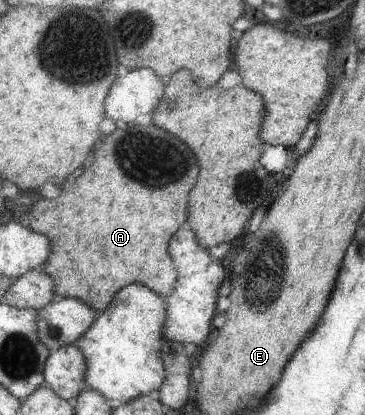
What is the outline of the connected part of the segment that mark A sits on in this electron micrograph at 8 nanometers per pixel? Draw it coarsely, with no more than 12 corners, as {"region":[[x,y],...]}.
{"region":[[134,122],[38,198],[56,298],[163,297],[192,150]]}

